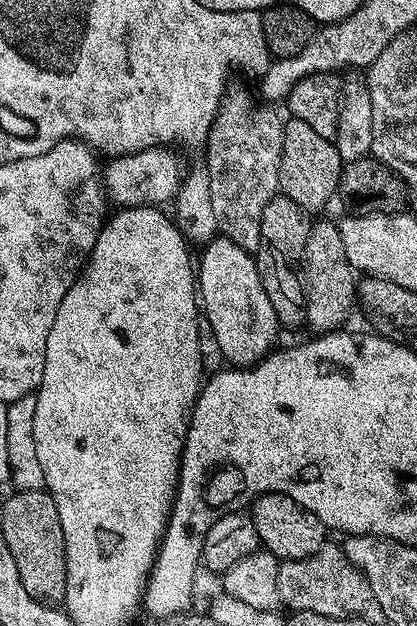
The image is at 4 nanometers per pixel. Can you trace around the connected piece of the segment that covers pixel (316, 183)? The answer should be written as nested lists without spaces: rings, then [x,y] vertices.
[[[290,117],[284,121],[282,130],[284,142],[280,152],[278,189],[306,213],[315,214],[336,197],[344,162],[332,139],[319,136],[319,132],[308,127],[303,120]]]

